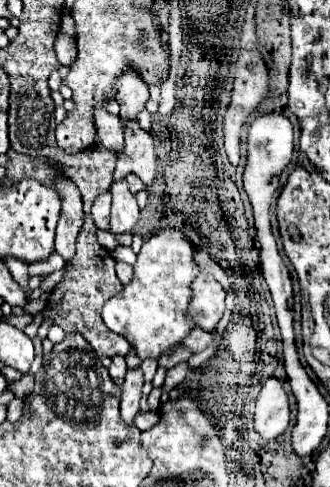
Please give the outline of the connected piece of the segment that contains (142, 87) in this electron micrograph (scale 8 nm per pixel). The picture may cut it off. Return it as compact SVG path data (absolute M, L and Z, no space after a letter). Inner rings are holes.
M126 64L122 76L114 82L114 92L116 92L116 102L120 104L120 118L130 118L136 120L138 110L144 108L148 96L148 84L142 80L140 72L130 68Z

